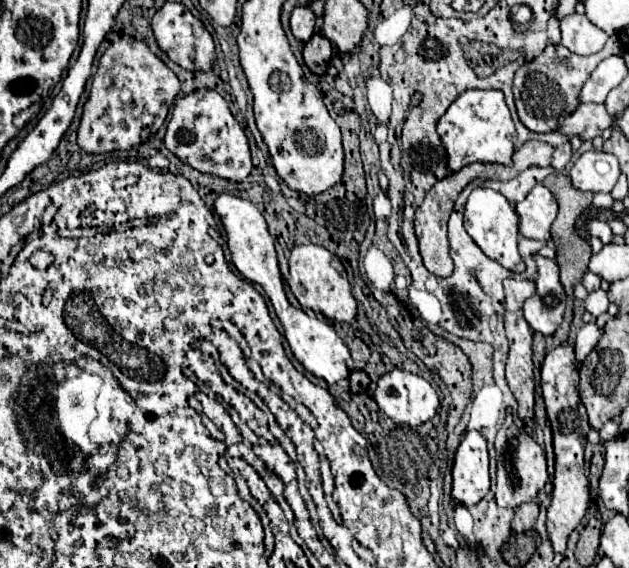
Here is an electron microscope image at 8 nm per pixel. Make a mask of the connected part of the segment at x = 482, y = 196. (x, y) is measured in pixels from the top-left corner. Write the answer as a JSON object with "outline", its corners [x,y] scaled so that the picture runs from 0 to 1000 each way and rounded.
{"outline":[[[760,329],[747,340],[741,371],[738,371],[738,400],[744,414],[779,456],[792,460],[798,470],[811,477],[817,477],[817,470],[830,463],[830,452],[824,445],[824,389],[827,386],[820,368],[811,361],[811,354],[798,340],[785,333],[773,333],[773,329]]]}

